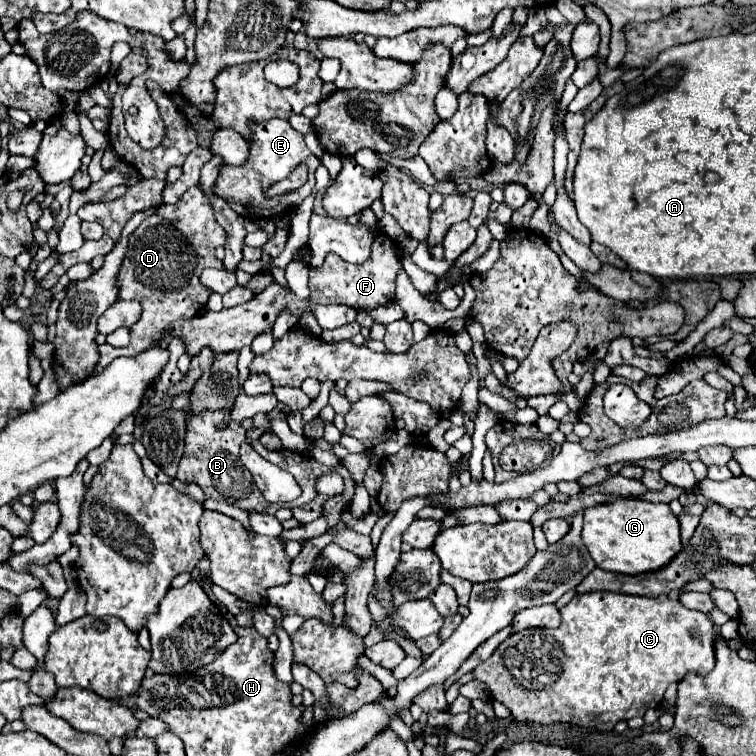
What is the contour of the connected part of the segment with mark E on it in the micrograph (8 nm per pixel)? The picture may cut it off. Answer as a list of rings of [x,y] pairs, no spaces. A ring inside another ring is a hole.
[[[272,119],[266,123],[256,123],[252,125],[252,145],[250,145],[250,157],[246,161],[246,165],[226,165],[224,173],[220,173],[218,181],[216,181],[216,195],[222,197],[224,201],[228,201],[228,205],[240,213],[244,219],[272,219],[274,215],[286,213],[292,207],[298,207],[314,189],[316,179],[314,179],[314,171],[320,165],[320,159],[316,155],[310,153],[310,149],[304,143],[304,135],[300,131],[296,131],[288,121],[284,119]],[[300,163],[306,163],[308,167],[308,181],[290,193],[278,195],[278,197],[266,197],[266,191],[276,183],[286,179]]]

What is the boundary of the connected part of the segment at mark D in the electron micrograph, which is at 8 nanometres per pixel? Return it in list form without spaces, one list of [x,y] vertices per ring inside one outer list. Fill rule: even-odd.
[[[190,187],[178,203],[174,205],[162,205],[158,209],[156,215],[148,217],[146,221],[142,221],[142,225],[130,233],[128,237],[128,251],[126,251],[126,257],[122,261],[122,267],[120,267],[120,273],[118,273],[118,299],[136,299],[140,305],[142,305],[142,317],[136,325],[130,327],[130,343],[126,347],[112,347],[112,345],[100,345],[100,365],[96,367],[100,373],[112,359],[116,357],[122,357],[122,355],[134,355],[138,351],[144,351],[148,347],[152,347],[154,343],[160,343],[162,339],[162,345],[168,343],[168,331],[172,327],[174,321],[180,321],[180,319],[192,319],[198,315],[198,311],[206,305],[208,297],[210,297],[210,289],[204,287],[200,283],[200,273],[206,269],[206,267],[214,267],[214,269],[224,269],[222,261],[216,259],[214,251],[218,245],[224,245],[224,229],[218,225],[216,217],[214,217],[214,211],[212,211],[212,205],[208,201],[208,197],[198,189],[198,187]]]

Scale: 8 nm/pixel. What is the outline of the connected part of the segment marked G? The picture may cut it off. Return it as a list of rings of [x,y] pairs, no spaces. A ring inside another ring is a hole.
[[[620,497],[612,503],[584,509],[582,541],[600,569],[638,575],[664,567],[680,551],[680,523],[666,503]]]

